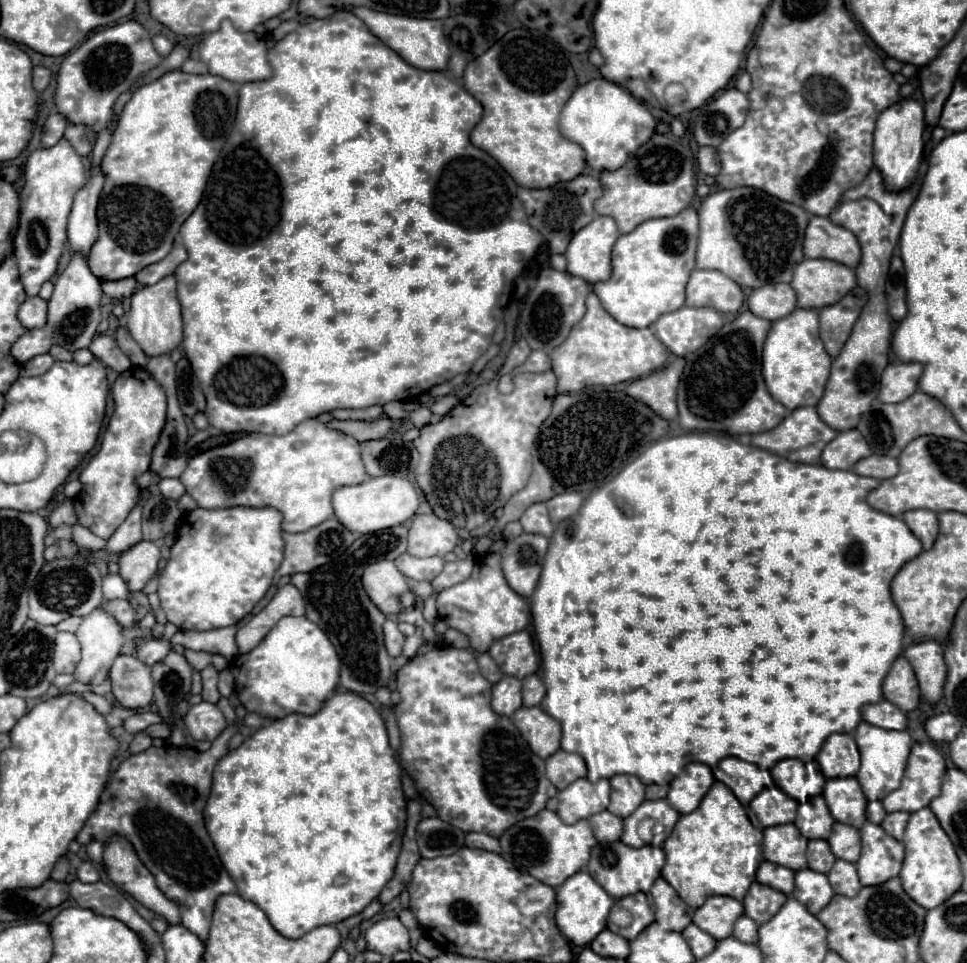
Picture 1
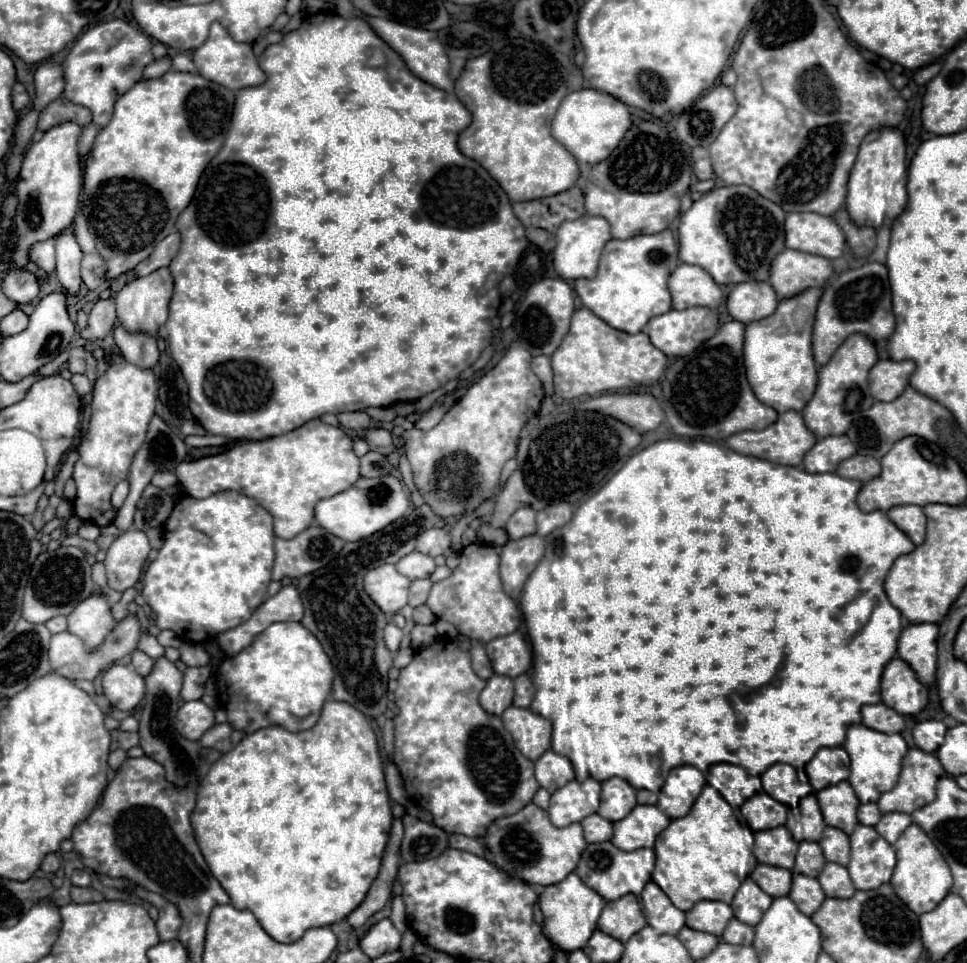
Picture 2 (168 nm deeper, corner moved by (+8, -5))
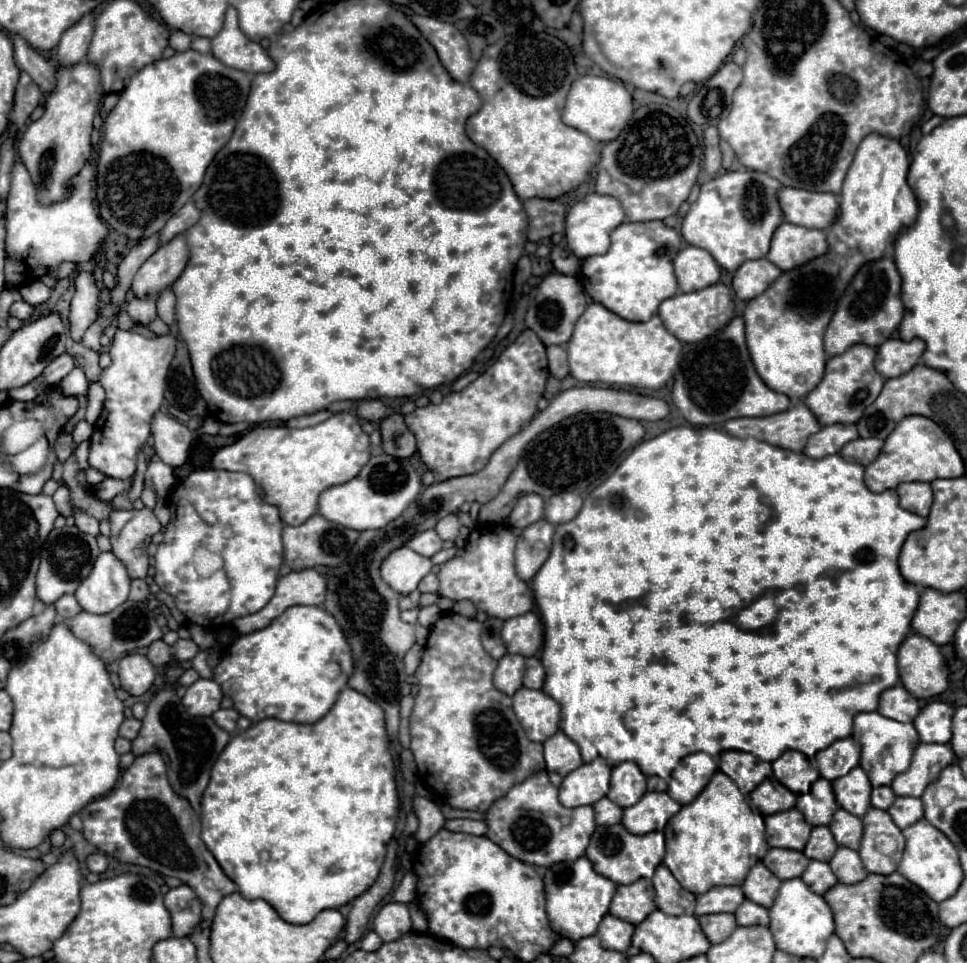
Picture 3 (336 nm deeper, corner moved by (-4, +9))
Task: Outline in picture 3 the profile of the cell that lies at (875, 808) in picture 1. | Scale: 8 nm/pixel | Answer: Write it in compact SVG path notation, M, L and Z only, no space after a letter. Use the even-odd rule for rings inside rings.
M880 786L880 788L874 788L872 790L872 806L874 808L880 808L880 810L888 810L894 802L896 794L892 792L890 786Z

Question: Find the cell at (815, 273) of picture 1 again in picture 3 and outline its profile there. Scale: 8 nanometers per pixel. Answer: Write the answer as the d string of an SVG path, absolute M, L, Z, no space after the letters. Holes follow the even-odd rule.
M782 222L782 226L778 226L778 230L774 232L766 258L780 270L790 270L824 254L826 250L828 244L824 230L812 230Z

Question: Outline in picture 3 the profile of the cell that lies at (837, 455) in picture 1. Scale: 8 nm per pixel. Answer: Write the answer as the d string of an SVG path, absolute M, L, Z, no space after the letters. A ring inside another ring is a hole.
M832 424L822 426L816 434L812 434L804 446L804 454L808 458L824 458L836 454L846 442L856 440L858 430L854 424Z

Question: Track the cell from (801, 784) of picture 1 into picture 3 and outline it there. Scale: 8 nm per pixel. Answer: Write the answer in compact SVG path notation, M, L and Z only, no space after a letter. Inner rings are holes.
M786 750L778 760L772 762L772 770L778 782L782 782L794 794L806 794L818 778L818 770L811 765L810 758L796 750Z

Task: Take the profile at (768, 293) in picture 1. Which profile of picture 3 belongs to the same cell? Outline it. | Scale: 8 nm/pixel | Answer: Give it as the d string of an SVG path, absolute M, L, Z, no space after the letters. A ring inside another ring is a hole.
M766 258L750 260L750 262L744 262L736 270L732 288L740 300L750 300L750 298L756 298L758 294L762 294L766 290L766 286L770 286L780 274L782 272L778 270L778 266L774 266Z

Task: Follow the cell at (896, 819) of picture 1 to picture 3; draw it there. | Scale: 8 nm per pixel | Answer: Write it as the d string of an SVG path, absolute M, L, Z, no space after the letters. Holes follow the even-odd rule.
M898 796L898 798L894 800L894 804L890 806L888 814L890 814L892 820L896 822L896 826L904 830L906 826L918 822L918 820L924 816L922 800L920 800L920 798L910 798L910 796L906 796L906 798Z

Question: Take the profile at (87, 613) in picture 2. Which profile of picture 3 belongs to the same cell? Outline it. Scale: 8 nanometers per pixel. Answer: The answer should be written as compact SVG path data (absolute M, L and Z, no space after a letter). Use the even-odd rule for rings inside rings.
M100 552L94 570L82 580L76 590L76 600L86 612L104 614L126 602L130 592L130 576L122 560L114 552Z

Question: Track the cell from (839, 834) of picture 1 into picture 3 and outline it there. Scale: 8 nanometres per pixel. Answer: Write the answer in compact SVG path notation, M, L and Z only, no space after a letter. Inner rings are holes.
M838 810L834 814L834 820L830 824L830 832L836 838L838 846L846 846L852 850L860 848L860 840L862 840L862 820L846 810Z

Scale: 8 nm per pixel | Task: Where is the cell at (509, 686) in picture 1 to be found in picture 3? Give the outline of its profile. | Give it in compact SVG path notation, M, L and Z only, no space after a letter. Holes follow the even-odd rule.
M506 654L498 660L498 668L494 672L494 686L512 696L520 686L522 686L522 676L524 676L526 664L520 654Z

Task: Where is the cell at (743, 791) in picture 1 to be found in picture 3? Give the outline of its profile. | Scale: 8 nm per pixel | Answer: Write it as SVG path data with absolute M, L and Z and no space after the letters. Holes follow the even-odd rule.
M728 750L720 754L720 770L730 776L742 794L750 794L762 780L772 777L771 763L762 762L748 752Z

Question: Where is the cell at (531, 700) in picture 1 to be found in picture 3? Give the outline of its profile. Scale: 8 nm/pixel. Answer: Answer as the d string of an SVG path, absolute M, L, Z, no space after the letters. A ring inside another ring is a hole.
M526 658L526 672L524 672L524 686L540 690L544 684L544 668L538 658Z

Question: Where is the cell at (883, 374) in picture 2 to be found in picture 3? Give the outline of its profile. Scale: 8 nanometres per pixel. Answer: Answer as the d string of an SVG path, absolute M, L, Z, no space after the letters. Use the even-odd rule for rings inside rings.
M888 338L882 346L878 346L876 350L876 370L884 376L884 378L896 378L906 374L912 366L918 364L922 352L924 352L926 344L920 338L914 338L910 342L904 340L894 340Z

